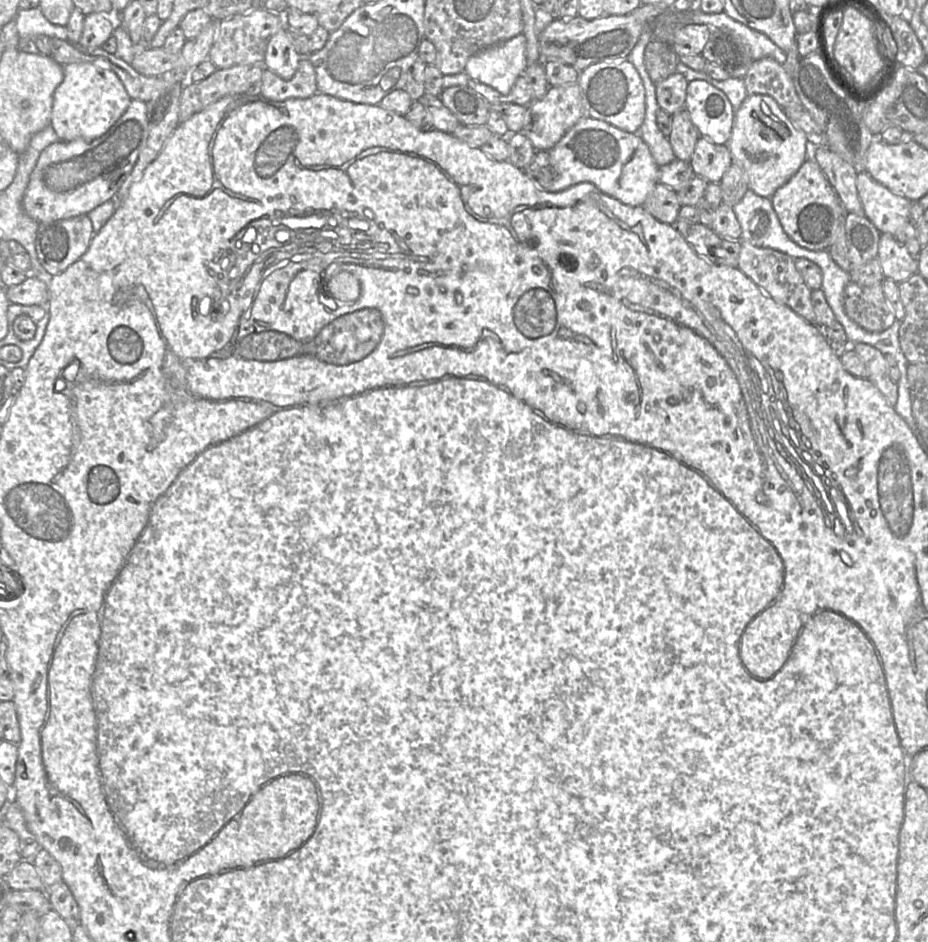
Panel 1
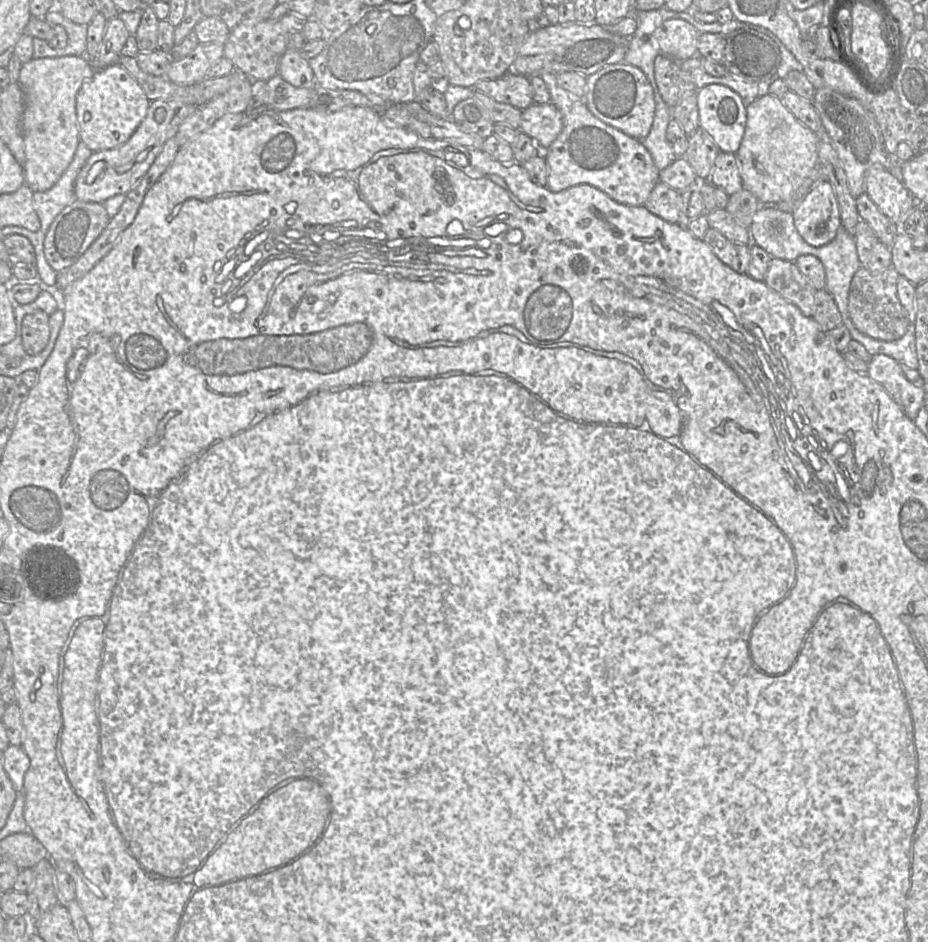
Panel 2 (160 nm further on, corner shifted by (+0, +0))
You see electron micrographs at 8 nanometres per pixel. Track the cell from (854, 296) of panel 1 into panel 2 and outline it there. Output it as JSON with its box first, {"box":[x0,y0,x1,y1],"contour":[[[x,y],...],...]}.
{"box":[848,266,909,341],"contour":[[[861,266],[855,273],[848,295],[848,313],[860,332],[883,341],[897,340],[907,332],[909,316],[897,295],[897,282],[900,276],[892,266],[880,273],[872,273]]]}

